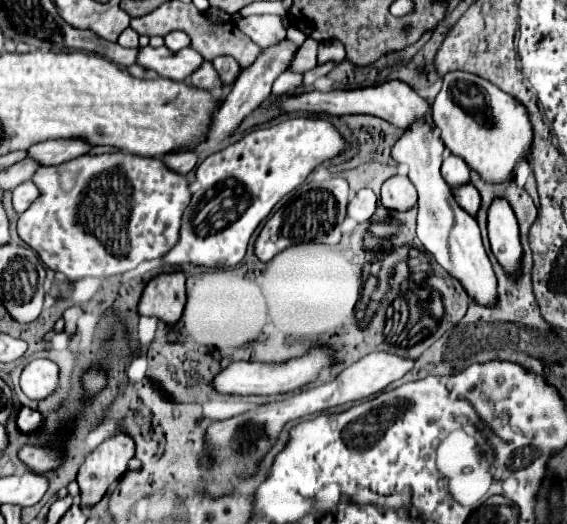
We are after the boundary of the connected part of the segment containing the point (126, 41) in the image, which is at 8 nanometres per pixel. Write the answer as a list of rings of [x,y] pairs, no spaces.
[[[125,28],[123,32],[121,32],[121,36],[119,36],[119,44],[121,46],[125,46],[125,48],[137,48],[139,46],[139,34],[133,30],[133,28]]]

